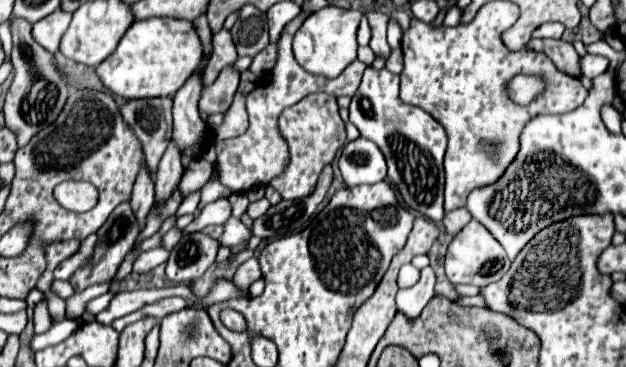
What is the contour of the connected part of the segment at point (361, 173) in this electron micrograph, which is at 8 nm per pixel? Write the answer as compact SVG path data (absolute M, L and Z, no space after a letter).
M362 136L344 146L338 164L346 186L376 184L386 178L386 160L380 148Z

